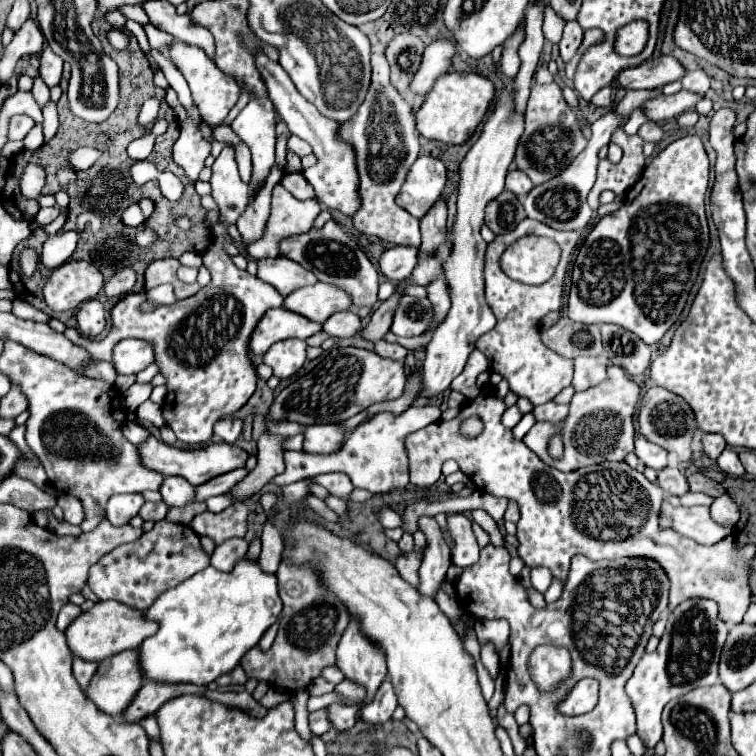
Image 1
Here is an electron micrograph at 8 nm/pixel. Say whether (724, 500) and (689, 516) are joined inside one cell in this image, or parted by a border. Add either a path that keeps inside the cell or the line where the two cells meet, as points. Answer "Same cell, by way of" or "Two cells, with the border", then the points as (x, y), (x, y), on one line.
Two cells, with the border (710, 507), (711, 517), (717, 523), (734, 528)

